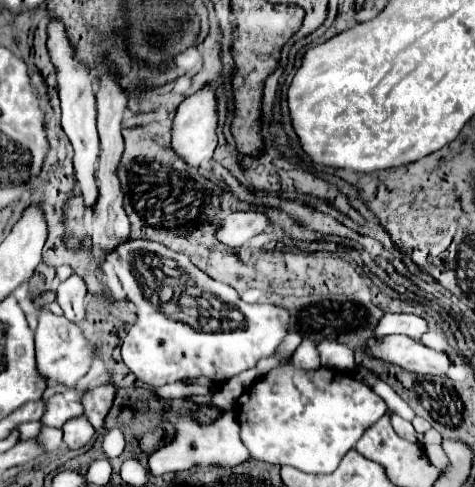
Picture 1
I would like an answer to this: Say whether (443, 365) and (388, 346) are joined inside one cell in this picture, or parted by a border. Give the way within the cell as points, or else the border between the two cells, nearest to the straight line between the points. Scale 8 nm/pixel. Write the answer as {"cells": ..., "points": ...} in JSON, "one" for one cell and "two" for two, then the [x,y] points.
{"cells":"one","points":[[415,353]]}

